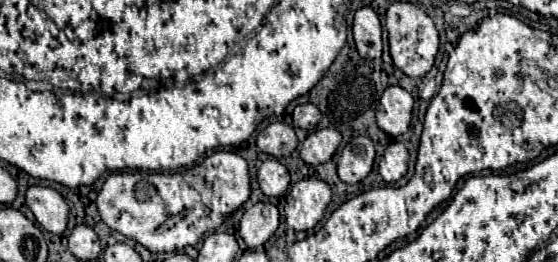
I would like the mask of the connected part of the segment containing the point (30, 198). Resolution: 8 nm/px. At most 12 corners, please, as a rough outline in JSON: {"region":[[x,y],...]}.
{"region":[[29,186],[25,198],[45,230],[67,228],[69,206],[49,186]]}

